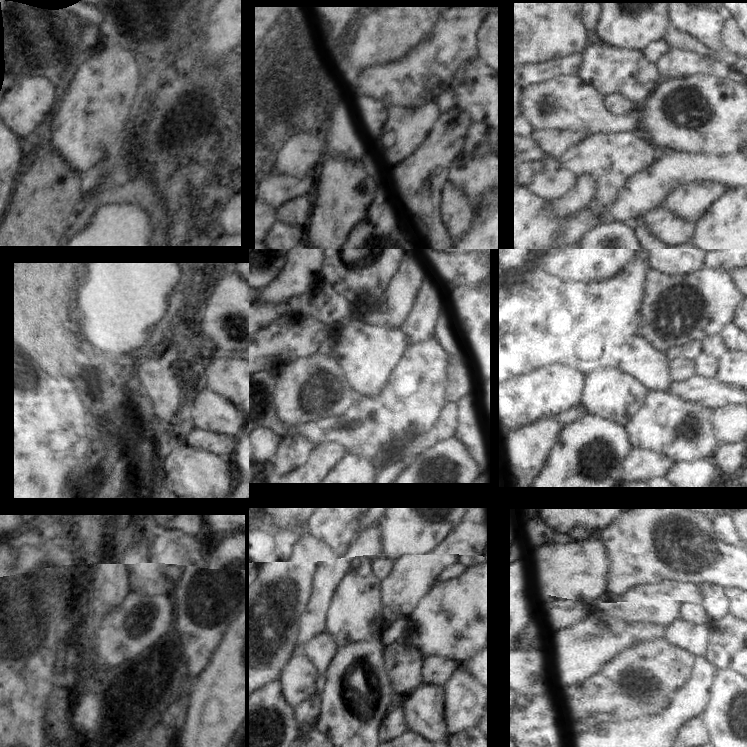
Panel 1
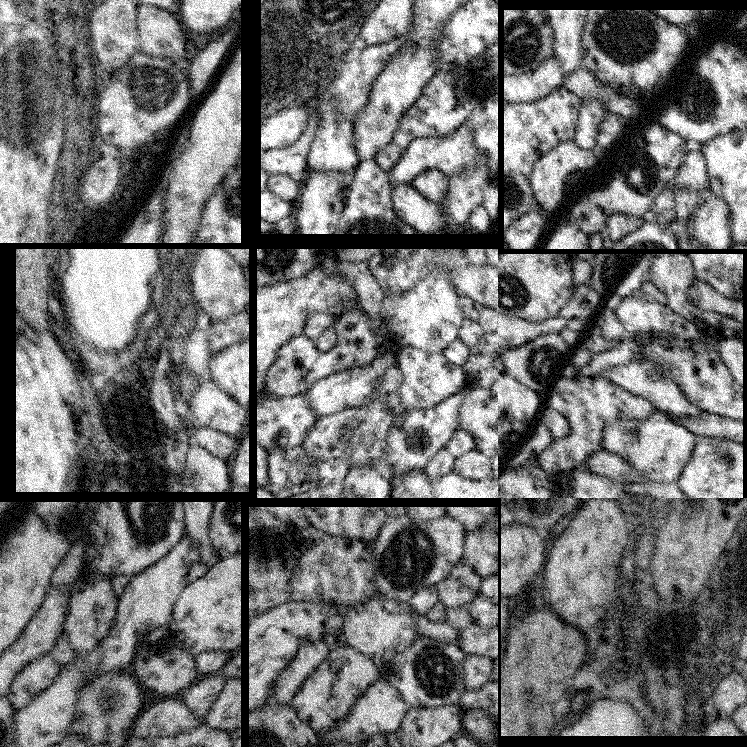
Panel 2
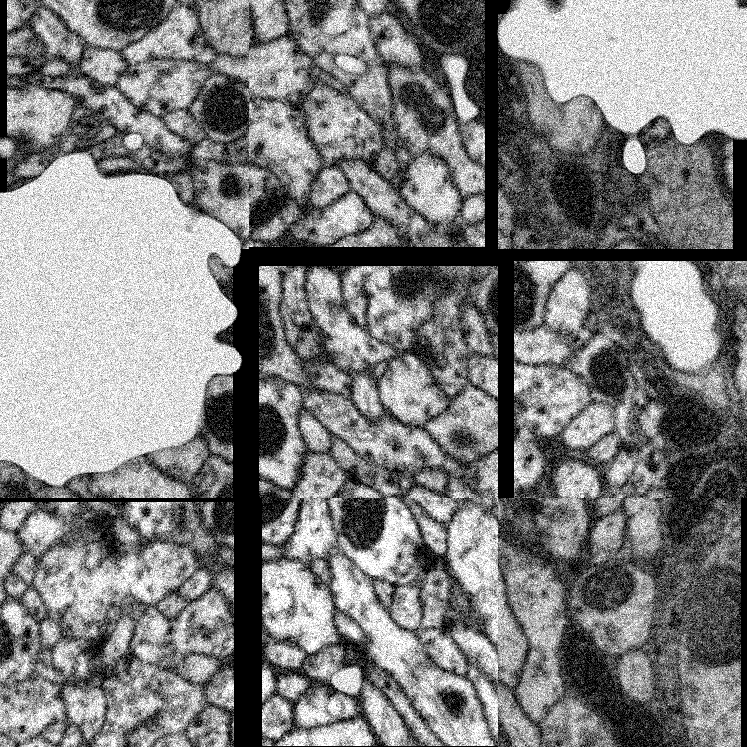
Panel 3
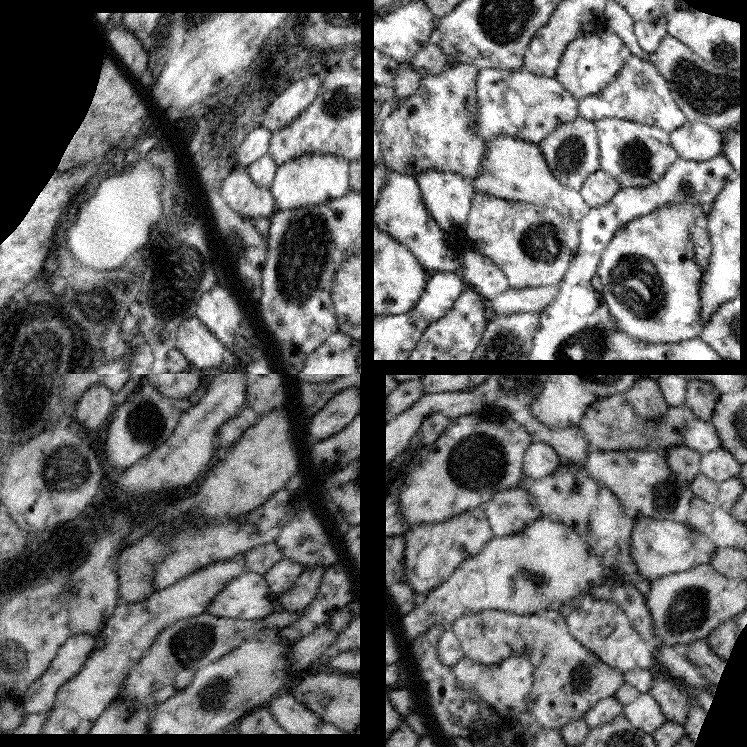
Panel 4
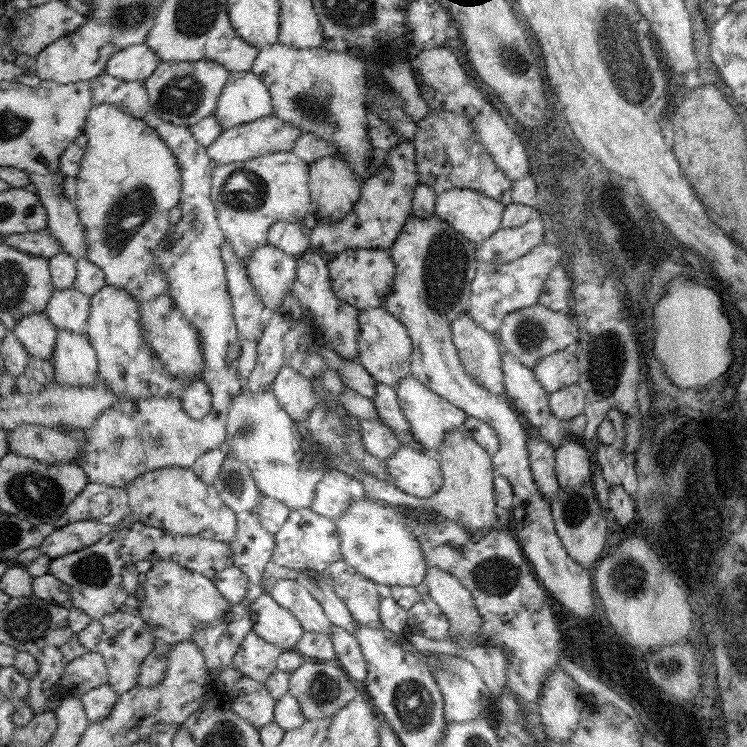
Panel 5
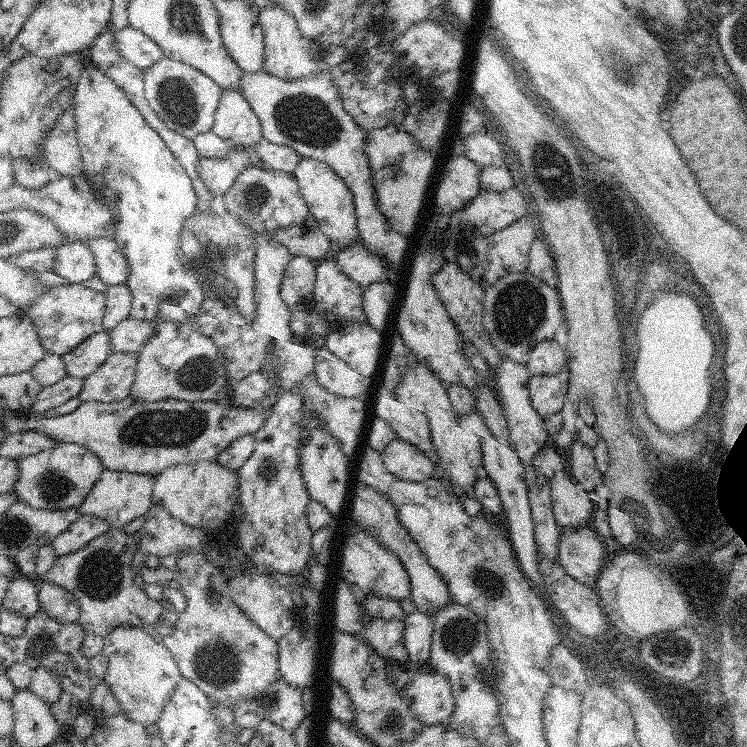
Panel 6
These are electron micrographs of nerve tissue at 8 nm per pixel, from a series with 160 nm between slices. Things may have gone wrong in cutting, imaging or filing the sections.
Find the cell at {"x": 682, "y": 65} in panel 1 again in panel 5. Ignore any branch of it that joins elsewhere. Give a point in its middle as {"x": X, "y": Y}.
{"x": 137, "y": 63}

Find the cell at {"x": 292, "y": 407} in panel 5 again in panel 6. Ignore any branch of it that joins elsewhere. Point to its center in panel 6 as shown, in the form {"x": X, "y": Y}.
{"x": 338, "y": 373}

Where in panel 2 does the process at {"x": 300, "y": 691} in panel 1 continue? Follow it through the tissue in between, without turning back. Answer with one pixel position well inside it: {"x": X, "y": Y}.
{"x": 34, "y": 678}

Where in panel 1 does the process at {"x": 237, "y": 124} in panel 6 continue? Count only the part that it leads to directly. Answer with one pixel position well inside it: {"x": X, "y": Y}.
{"x": 564, "y": 103}

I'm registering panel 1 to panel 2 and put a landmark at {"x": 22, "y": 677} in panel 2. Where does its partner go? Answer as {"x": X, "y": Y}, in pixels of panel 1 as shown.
{"x": 286, "y": 667}

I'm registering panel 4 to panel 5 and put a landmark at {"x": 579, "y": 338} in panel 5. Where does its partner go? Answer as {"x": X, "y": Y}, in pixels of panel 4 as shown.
{"x": 201, "y": 260}

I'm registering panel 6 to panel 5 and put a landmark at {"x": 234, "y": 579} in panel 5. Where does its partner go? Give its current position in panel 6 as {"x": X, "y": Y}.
{"x": 259, "y": 600}

